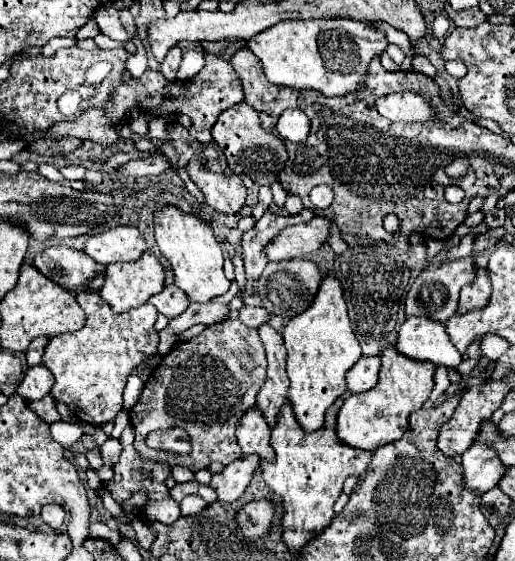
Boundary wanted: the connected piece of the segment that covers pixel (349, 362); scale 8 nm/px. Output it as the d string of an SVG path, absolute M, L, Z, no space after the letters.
M333 272L323 276L313 304L299 316L291 318L283 328L283 340L287 348L287 376L291 380L289 400L293 412L303 430L317 430L323 426L325 410L339 396L345 396L345 372L361 358L361 346L351 330L343 288Z

